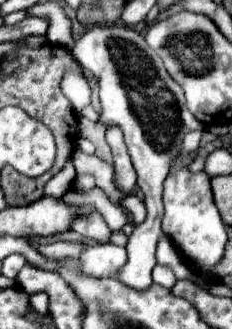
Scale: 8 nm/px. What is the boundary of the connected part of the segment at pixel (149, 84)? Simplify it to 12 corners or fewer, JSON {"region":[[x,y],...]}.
{"region":[[93,26],[73,56],[123,130],[147,220],[115,280],[153,282],[161,192],[183,136],[203,130],[145,38]]}

